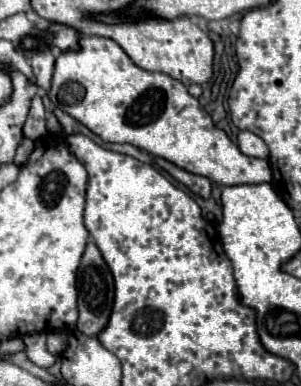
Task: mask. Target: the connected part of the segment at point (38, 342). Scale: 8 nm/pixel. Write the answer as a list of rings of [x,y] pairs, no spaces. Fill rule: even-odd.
[[[32,333],[24,337],[26,343],[26,355],[32,363],[36,363],[42,369],[52,367],[56,362],[56,357],[50,354],[46,348],[46,333]]]

